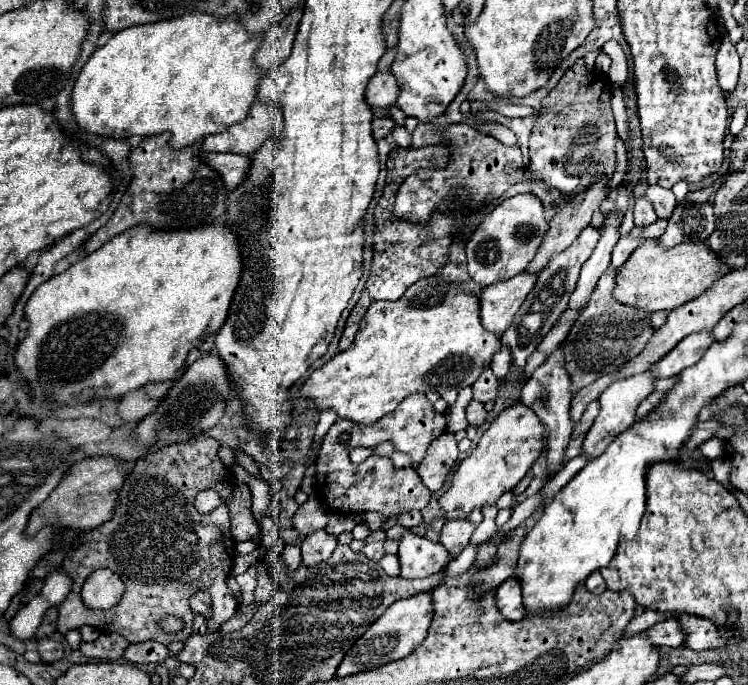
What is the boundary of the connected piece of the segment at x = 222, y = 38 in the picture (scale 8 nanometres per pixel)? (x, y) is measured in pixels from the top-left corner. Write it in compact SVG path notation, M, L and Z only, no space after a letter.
M203 12L163 20L159 24L125 28L113 34L105 46L95 50L91 60L87 60L79 72L69 96L73 120L85 132L115 140L169 132L171 148L187 148L193 142L219 134L243 120L249 106L255 102L255 88L261 78L261 72L255 72L251 64L251 56L255 48L259 48L259 40L263 40L263 36L249 36L235 16L227 16L219 22Z

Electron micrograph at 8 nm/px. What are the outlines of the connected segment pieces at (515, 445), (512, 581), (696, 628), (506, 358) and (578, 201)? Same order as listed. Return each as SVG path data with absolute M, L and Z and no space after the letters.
M515 404L501 412L489 428L479 438L473 452L459 460L449 474L449 484L443 496L439 498L439 508L445 512L445 522L463 520L475 508L495 504L505 492L513 490L517 482L527 474L535 458L543 448L543 424L539 424L535 412L527 410L523 404Z
M509 578L497 588L497 606L507 620L521 620L527 616L521 594L521 582L517 578Z
M681 614L679 616L679 626L685 634L683 646L691 648L695 652L709 650L709 648L719 648L729 640L729 636L719 636L717 634L715 624L703 620L703 618L691 616L691 614Z
M501 346L501 350L493 356L493 362L491 362L491 368L495 372L497 378L503 378L507 374L511 366L511 350L507 346Z
M603 174L599 182L591 184L591 186L589 186L587 190L583 190L583 192L573 194L573 196L553 214L553 218L549 220L549 226L547 226L547 230L545 230L545 234L543 234L543 242L541 242L541 246L537 248L535 258L529 262L529 266L527 266L523 272L527 272L527 274L539 274L539 272L543 272L543 270L547 268L549 260L551 260L555 254L563 252L563 250L575 240L575 236L587 226L587 222L591 222L591 216L593 216L593 212L599 208L599 204L607 198L609 180L611 180L611 178L609 178L607 174Z

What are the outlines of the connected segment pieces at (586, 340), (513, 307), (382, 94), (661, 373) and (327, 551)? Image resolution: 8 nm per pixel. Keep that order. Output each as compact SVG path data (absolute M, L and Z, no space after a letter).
M609 266L609 270L599 278L597 288L573 324L571 330L583 332L583 336L573 336L569 334L565 342L561 344L561 352L565 356L565 368L571 378L571 392L579 392L583 386L593 384L599 376L615 372L623 362L631 360L631 356L637 356L643 350L643 344L651 338L653 328L649 326L649 314L639 312L631 306L615 302L611 296L611 290L615 286L615 268Z
M519 274L511 280L503 280L499 284L491 284L481 290L479 306L481 306L481 324L487 332L501 336L505 328L511 326L513 316L523 304L527 292L535 286L537 276Z
M377 72L365 90L365 100L369 106L393 106L395 104L395 78L391 72Z
M697 332L693 336L687 336L659 362L655 362L647 372L653 378L675 376L675 372L681 372L683 368L689 368L691 364L695 364L695 360L699 360L699 356L703 356L703 352L707 350L707 344L713 344L713 342L715 340L711 340L711 332Z
M319 530L319 532L305 536L305 540L301 544L303 564L317 566L317 564L325 562L333 554L335 546L337 546L337 540L333 536L329 536L325 530Z

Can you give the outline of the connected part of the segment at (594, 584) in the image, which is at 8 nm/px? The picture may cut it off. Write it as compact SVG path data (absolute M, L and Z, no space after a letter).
M593 572L593 574L585 580L585 588L587 588L591 594L601 594L601 592L605 592L605 580L601 578L599 572Z

